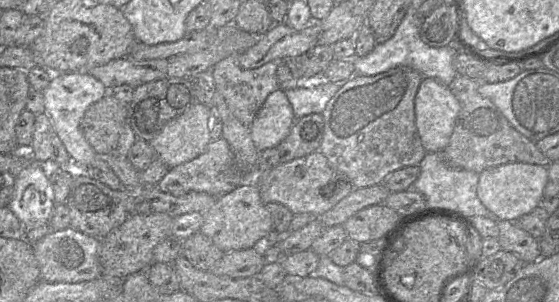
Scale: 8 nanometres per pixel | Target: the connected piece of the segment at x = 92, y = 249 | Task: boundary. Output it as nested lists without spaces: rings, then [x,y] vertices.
[[[72,227],[52,230],[33,244],[38,261],[41,280],[50,283],[78,283],[101,276],[99,264],[100,239],[80,232]]]

